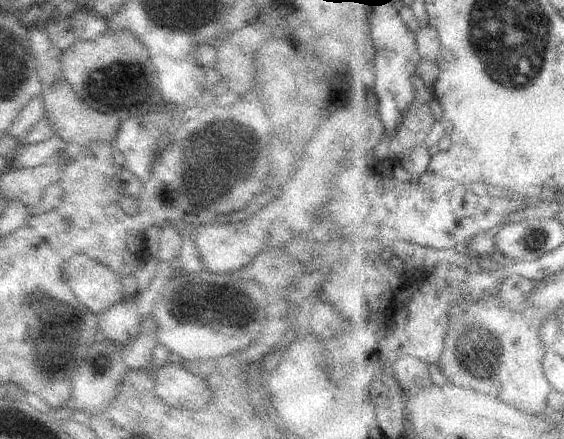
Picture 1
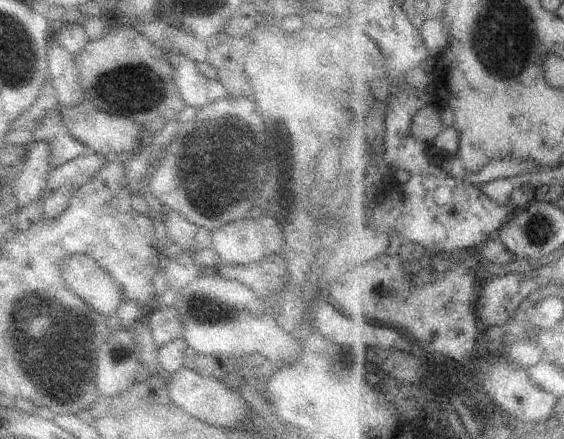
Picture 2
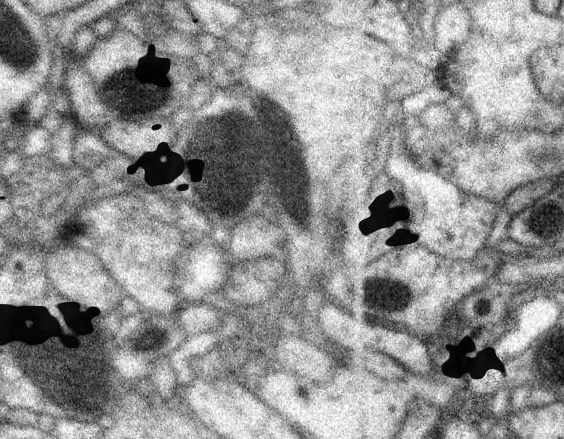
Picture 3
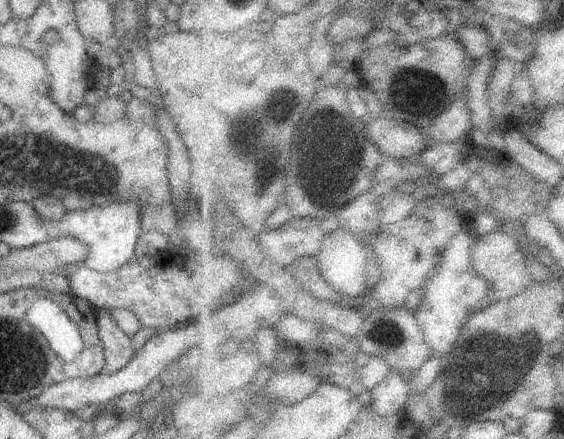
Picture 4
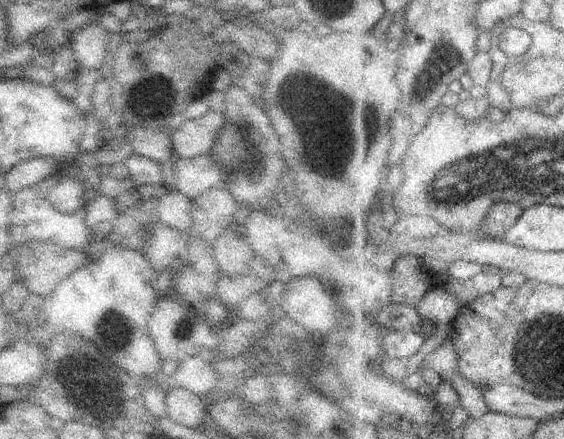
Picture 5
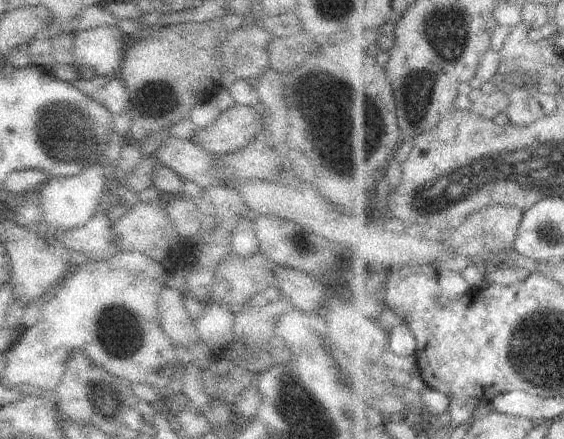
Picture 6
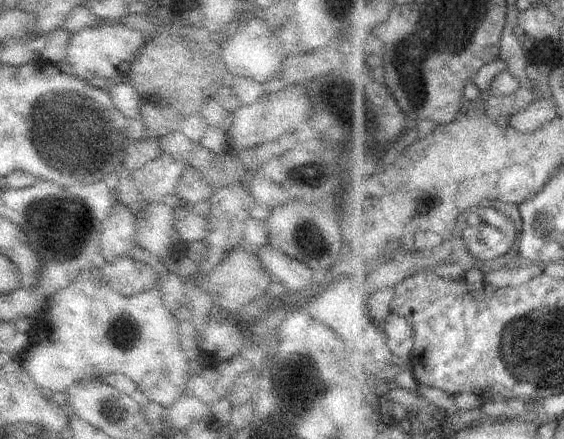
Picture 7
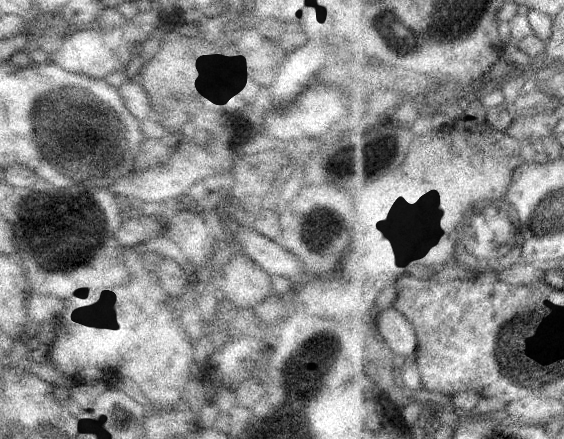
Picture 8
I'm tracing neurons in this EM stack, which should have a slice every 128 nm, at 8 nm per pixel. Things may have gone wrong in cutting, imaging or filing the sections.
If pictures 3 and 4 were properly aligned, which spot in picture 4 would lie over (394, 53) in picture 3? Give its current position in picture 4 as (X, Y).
(169, 53)

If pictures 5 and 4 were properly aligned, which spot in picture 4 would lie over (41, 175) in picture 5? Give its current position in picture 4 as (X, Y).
(522, 175)

